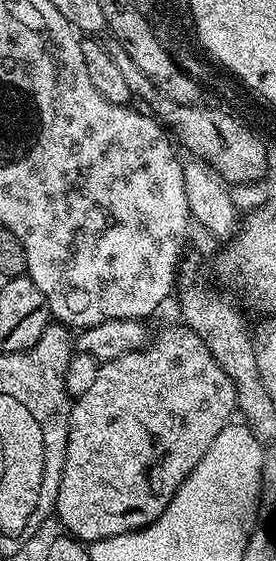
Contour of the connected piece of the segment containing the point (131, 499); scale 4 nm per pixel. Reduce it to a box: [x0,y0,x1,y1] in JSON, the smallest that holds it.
[54,323,236,543]

